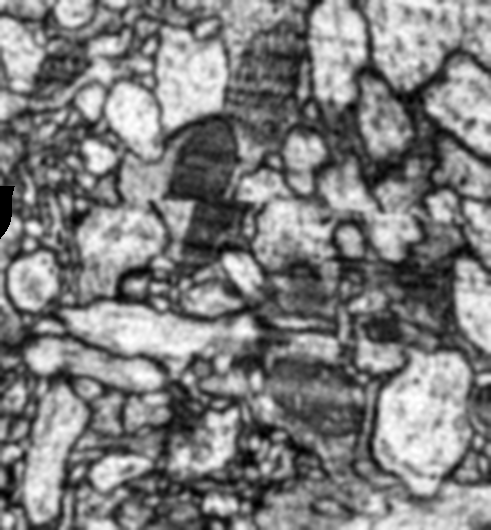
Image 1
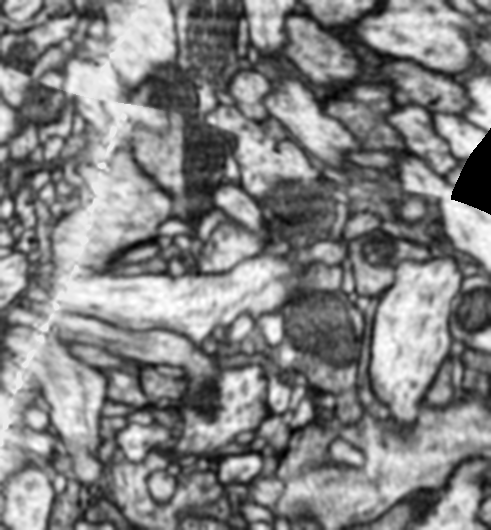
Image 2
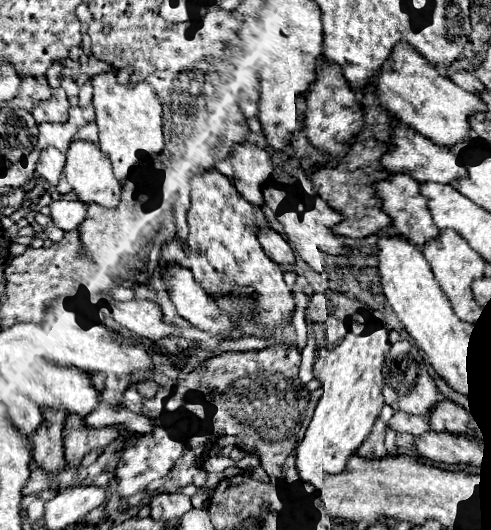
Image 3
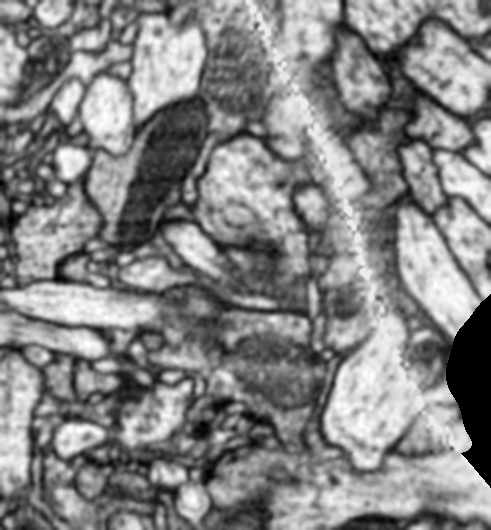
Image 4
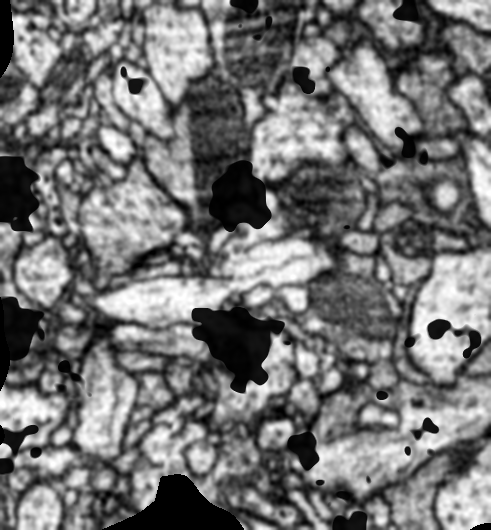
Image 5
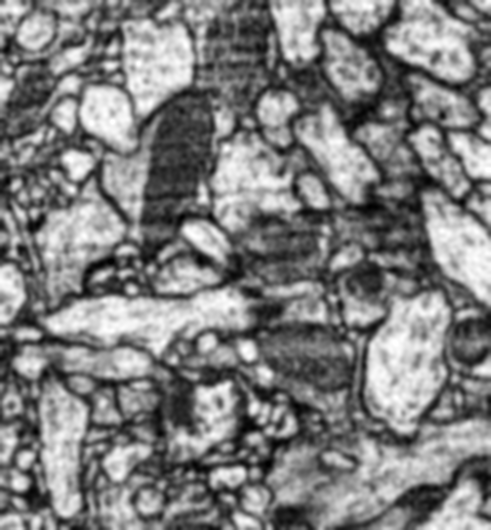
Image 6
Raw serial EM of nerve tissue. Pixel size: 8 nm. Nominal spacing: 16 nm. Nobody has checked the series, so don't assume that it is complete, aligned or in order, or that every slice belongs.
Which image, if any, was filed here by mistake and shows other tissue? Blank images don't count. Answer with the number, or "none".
none

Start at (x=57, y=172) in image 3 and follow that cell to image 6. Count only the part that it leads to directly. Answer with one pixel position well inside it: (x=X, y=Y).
(x=64, y=114)

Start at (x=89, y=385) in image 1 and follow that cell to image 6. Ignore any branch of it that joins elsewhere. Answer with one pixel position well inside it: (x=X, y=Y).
(x=82, y=385)

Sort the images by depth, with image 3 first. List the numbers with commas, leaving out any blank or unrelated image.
3, 4, 1, 6, 2, 5

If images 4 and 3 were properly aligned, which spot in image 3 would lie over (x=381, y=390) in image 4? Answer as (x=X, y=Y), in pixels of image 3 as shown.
(x=353, y=388)

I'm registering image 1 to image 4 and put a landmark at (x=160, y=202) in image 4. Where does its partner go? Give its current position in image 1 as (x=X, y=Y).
(x=223, y=231)

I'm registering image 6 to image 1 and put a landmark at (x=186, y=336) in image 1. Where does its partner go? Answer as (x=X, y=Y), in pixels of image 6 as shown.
(x=163, y=318)

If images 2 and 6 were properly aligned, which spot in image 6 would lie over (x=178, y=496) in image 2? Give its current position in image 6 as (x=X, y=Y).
(x=170, y=510)

